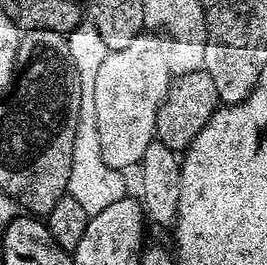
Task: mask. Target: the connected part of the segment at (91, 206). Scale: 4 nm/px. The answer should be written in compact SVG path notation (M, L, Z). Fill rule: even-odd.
M82 22L74 31L67 33L70 54L74 58L74 66L80 75L82 90L82 106L78 118L78 130L74 134L74 162L70 162L70 182L68 195L79 202L88 217L106 210L113 202L125 199L128 184L124 181L125 173L119 168L106 166L106 158L102 158L102 146L98 138L96 125L96 107L94 106L94 74L98 74L98 66L102 66L102 58L106 58L108 47L102 42L102 34L91 22Z

